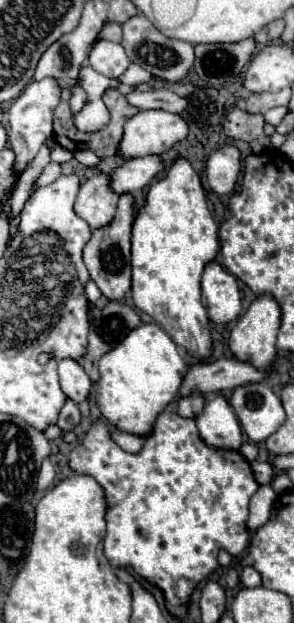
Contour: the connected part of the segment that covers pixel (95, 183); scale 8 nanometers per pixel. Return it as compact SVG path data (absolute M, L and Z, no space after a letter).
M95 174L85 184L81 184L75 200L75 214L83 218L91 230L97 230L113 220L117 198L119 196L109 188L109 176Z

